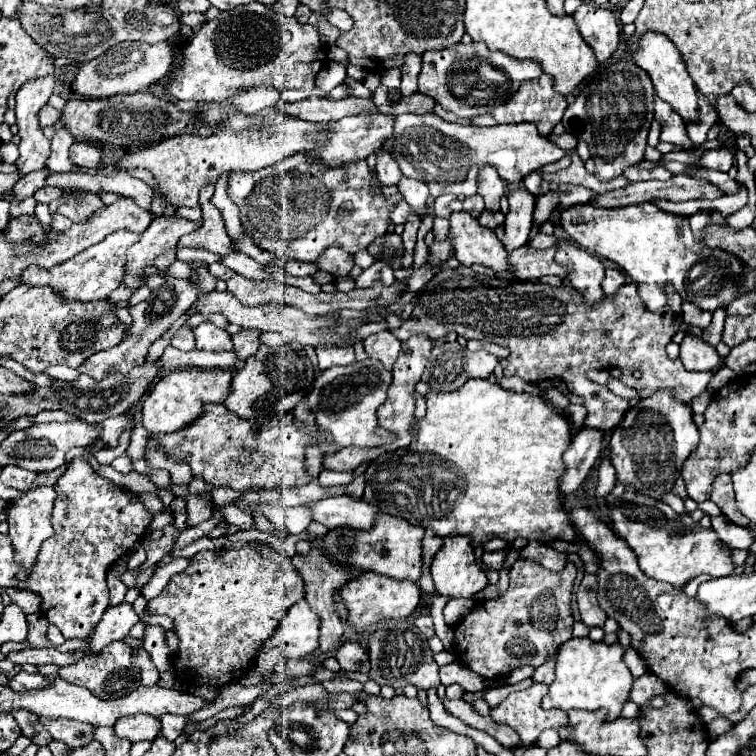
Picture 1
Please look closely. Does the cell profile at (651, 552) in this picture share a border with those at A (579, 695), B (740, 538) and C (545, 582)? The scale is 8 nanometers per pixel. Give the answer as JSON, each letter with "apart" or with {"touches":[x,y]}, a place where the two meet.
{"A":"apart","B":{"touches":[719,538]},"C":"apart"}

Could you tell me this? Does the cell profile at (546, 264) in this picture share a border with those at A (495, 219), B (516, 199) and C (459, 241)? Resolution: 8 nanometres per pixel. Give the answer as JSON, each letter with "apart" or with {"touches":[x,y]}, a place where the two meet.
{"A":"apart","B":{"touches":[517,248]},"C":{"touches":[509,267]}}

